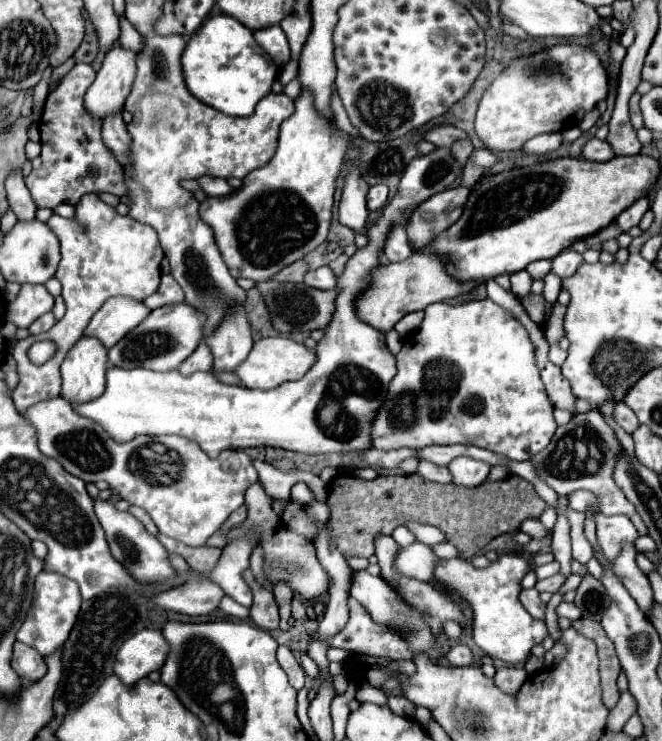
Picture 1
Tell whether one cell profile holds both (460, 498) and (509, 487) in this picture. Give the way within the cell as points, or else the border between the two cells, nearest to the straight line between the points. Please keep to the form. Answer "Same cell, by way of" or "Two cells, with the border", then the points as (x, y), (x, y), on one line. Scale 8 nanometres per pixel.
Same cell, by way of (486, 503)

